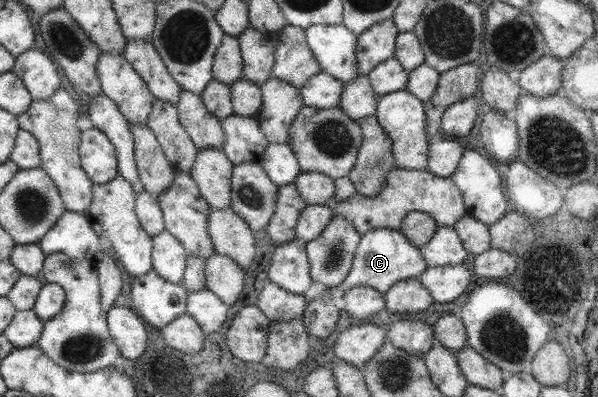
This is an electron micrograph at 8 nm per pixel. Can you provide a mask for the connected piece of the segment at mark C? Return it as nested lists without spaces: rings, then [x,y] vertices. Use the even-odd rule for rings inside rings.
[[[391,228],[368,230],[359,235],[349,274],[333,289],[333,292],[339,295],[353,286],[368,286],[379,293],[384,293],[395,282],[406,278],[417,279],[426,267],[427,264],[418,247],[412,246],[397,230]]]

